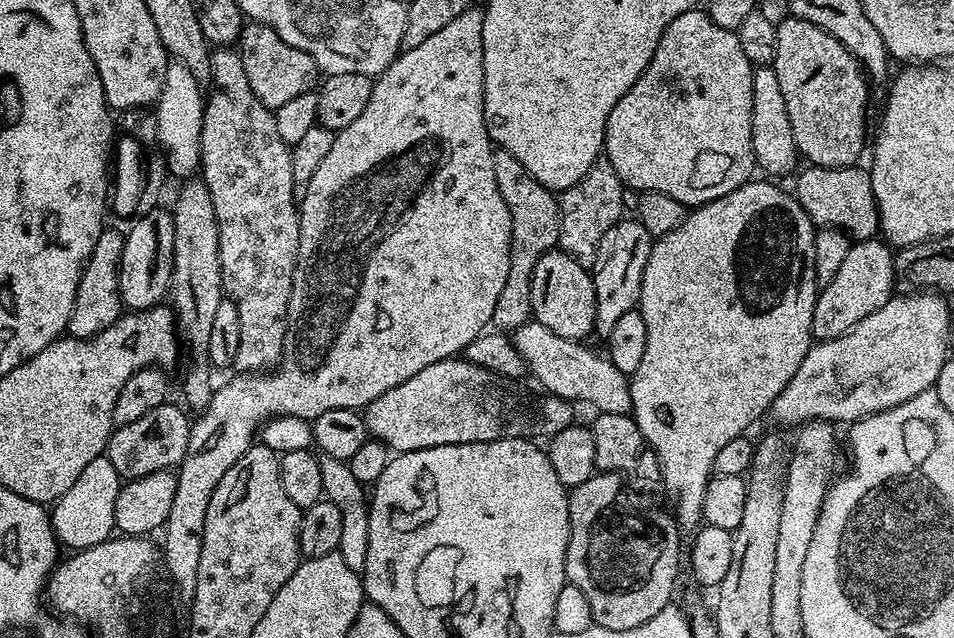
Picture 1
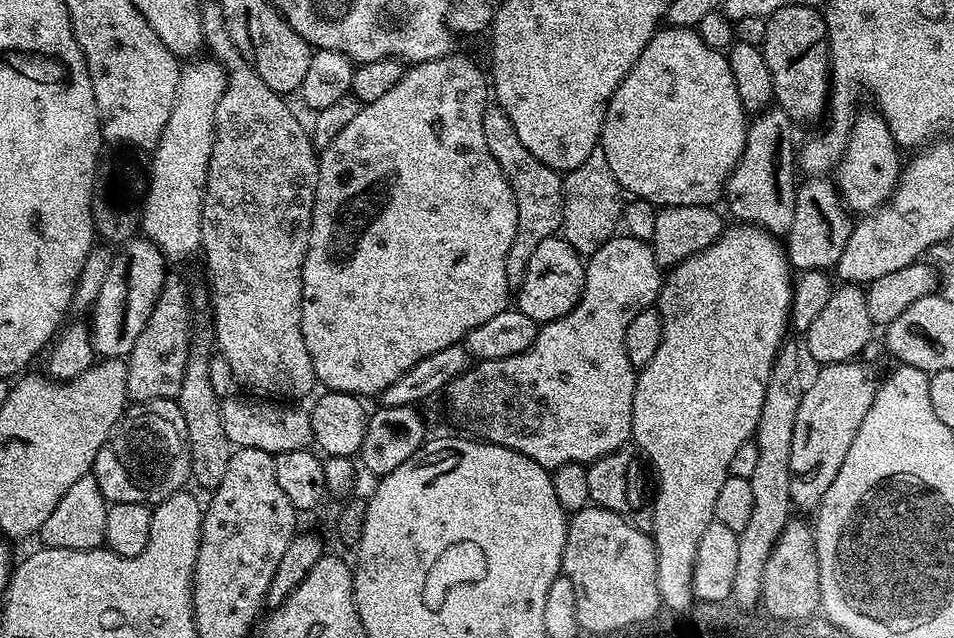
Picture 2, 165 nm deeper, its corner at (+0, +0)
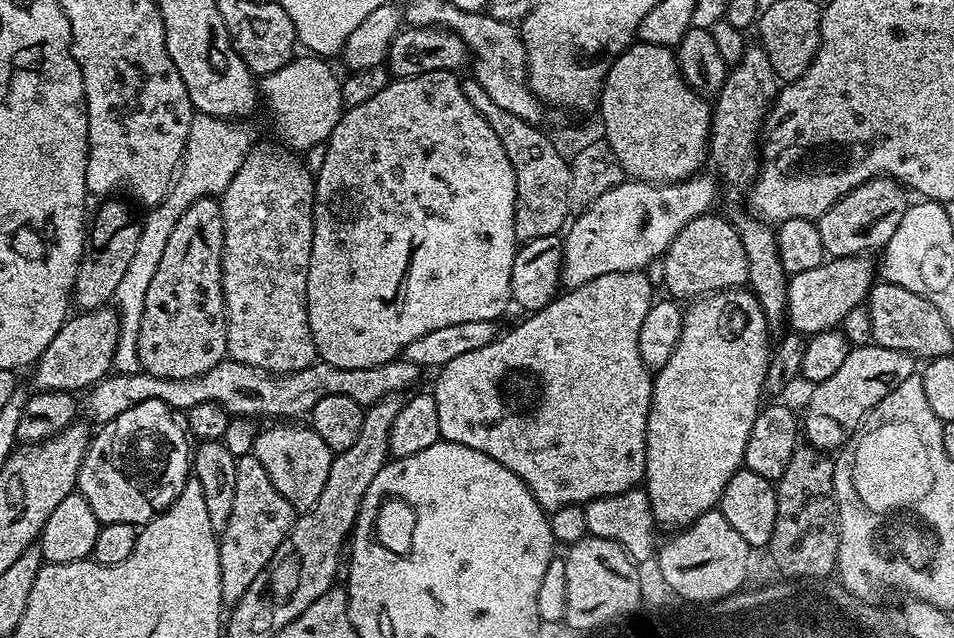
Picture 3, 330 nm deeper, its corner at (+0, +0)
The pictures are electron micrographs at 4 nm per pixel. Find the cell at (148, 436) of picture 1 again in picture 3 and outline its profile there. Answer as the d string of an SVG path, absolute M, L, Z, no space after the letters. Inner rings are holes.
M161 400L138 402L130 406L130 410L118 414L118 418L99 425L98 431L89 439L76 486L80 496L90 502L90 510L94 510L101 524L126 522L143 526L171 506L174 498L178 498L182 486L190 479L190 444L188 448L185 425L181 421L179 424L176 416L177 413ZM112 432L130 432L130 440L134 440L134 444L106 444L104 436Z

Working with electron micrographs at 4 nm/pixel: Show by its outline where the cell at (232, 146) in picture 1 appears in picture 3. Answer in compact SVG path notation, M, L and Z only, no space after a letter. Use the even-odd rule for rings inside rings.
M253 147L244 157L242 166L238 166L238 174L226 186L226 190L219 197L222 210L222 226L224 227L224 252L222 254L222 290L224 291L224 305L228 315L228 356L242 362L246 366L261 368L273 374L281 372L297 372L306 370L317 363L316 343L310 330L308 321L308 299L306 298L306 278L310 270L310 250L314 238L314 218L312 207L316 201L316 181L313 173L303 164L301 157L295 151L280 148Z

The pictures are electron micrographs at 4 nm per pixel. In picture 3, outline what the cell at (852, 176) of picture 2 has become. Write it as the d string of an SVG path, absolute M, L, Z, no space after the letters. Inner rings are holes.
M876 176L873 180L862 182L854 190L850 190L834 206L830 206L818 218L818 227L822 234L822 246L829 257L863 256L872 251L883 249L890 242L894 230L898 230L898 222L902 222L902 214L906 214L910 196L903 184L893 180L891 176Z

